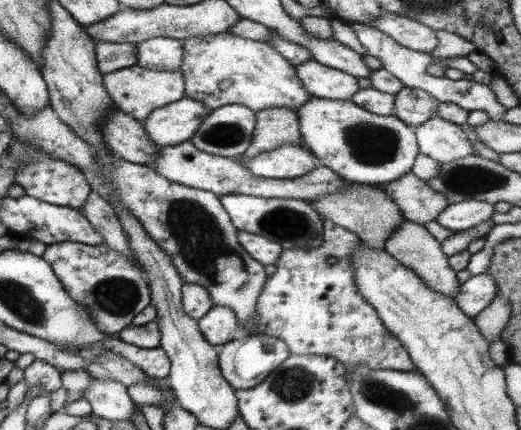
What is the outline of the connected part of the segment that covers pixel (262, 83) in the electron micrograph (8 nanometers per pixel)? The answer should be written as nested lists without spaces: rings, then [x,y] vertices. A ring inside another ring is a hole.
[[[227,31],[205,36],[189,36],[181,39],[183,45],[183,59],[179,69],[184,80],[184,96],[201,102],[207,109],[212,110],[225,104],[245,106],[254,113],[265,108],[285,107],[291,111],[298,111],[311,94],[301,86],[295,74],[295,68],[267,42],[259,42],[241,38]]]

